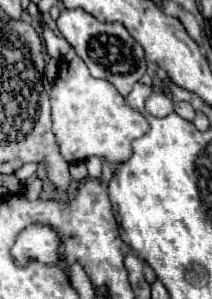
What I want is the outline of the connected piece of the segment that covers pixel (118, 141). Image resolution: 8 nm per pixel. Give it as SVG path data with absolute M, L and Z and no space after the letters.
M68 51L58 63L58 79L50 91L52 103L52 131L62 157L68 163L84 161L90 155L122 163L132 155L132 139L144 135L150 125L142 113L132 109L126 99L104 79L92 79L86 63Z

